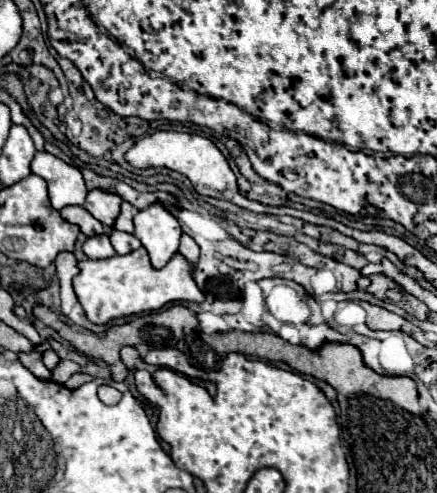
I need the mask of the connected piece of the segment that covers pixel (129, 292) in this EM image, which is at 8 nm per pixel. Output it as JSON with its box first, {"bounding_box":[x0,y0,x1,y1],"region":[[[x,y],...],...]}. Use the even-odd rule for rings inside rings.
{"bounding_box":[73,246,205,324],"region":[[[141,246],[123,256],[113,256],[105,260],[83,260],[79,262],[79,274],[73,278],[75,294],[87,314],[87,318],[95,324],[107,324],[119,316],[131,316],[139,312],[159,310],[169,302],[197,302],[205,300],[205,294],[199,290],[193,280],[193,266],[183,254],[175,254],[167,266],[153,268],[147,250]]]}

